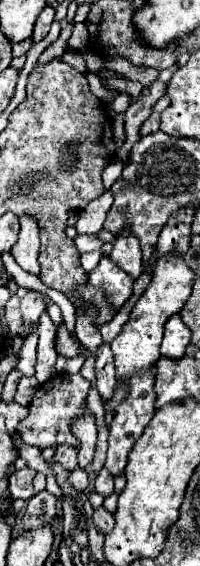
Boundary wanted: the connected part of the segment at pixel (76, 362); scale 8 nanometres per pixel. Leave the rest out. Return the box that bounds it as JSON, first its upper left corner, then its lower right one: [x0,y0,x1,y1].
[56,357,84,373]

